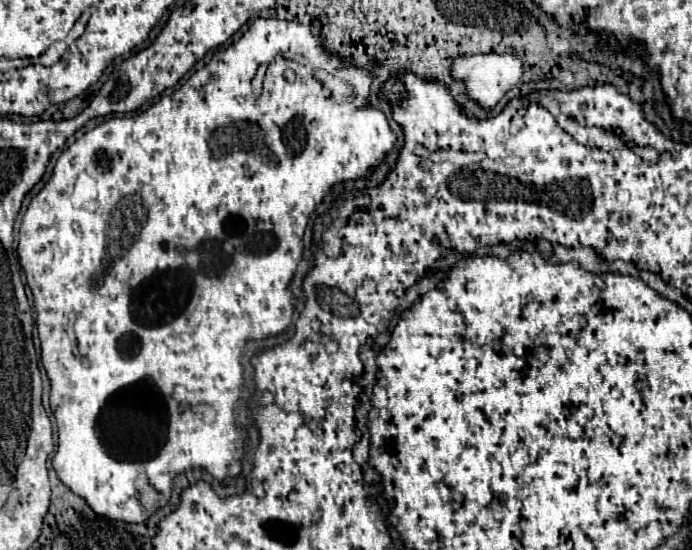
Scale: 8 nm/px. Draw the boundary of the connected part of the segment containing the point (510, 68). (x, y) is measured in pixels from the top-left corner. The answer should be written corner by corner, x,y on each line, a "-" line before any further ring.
488,53
488,55
470,55
468,59
456,57
452,63
452,75
466,83
468,95
486,109
492,109
506,91
510,91
520,77
524,75
524,63
518,55
512,53

